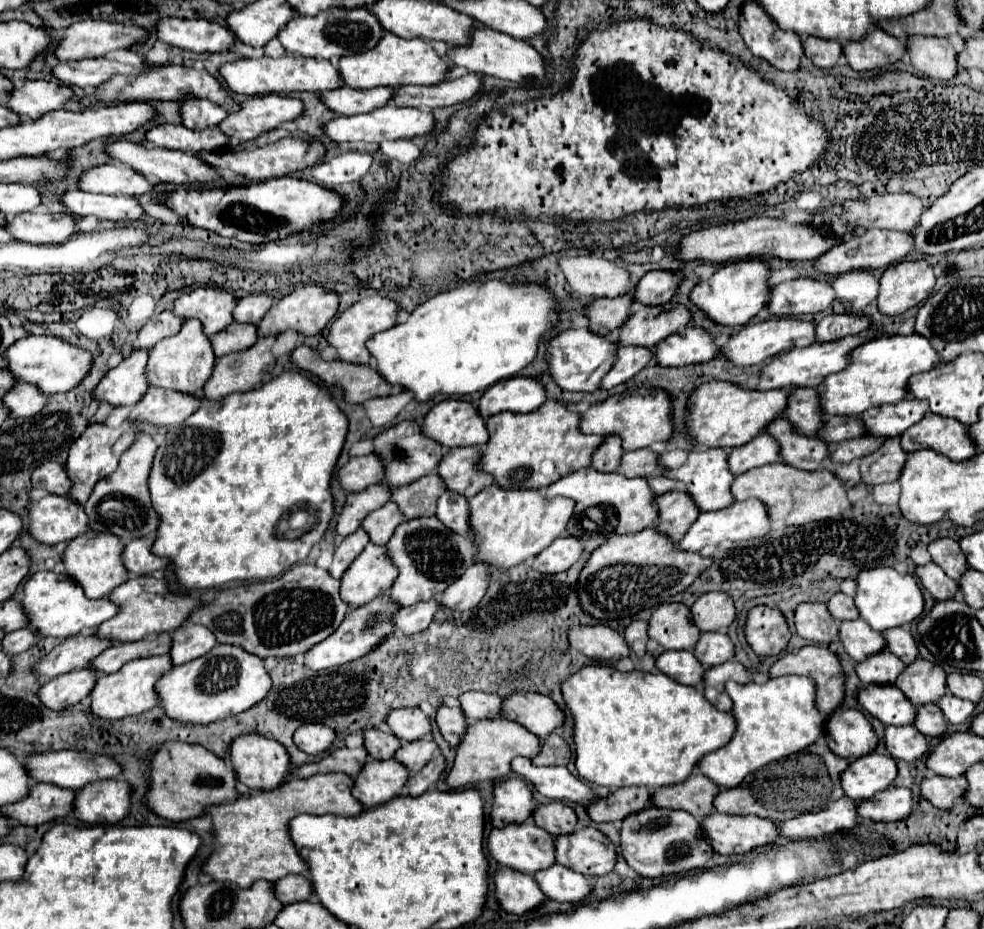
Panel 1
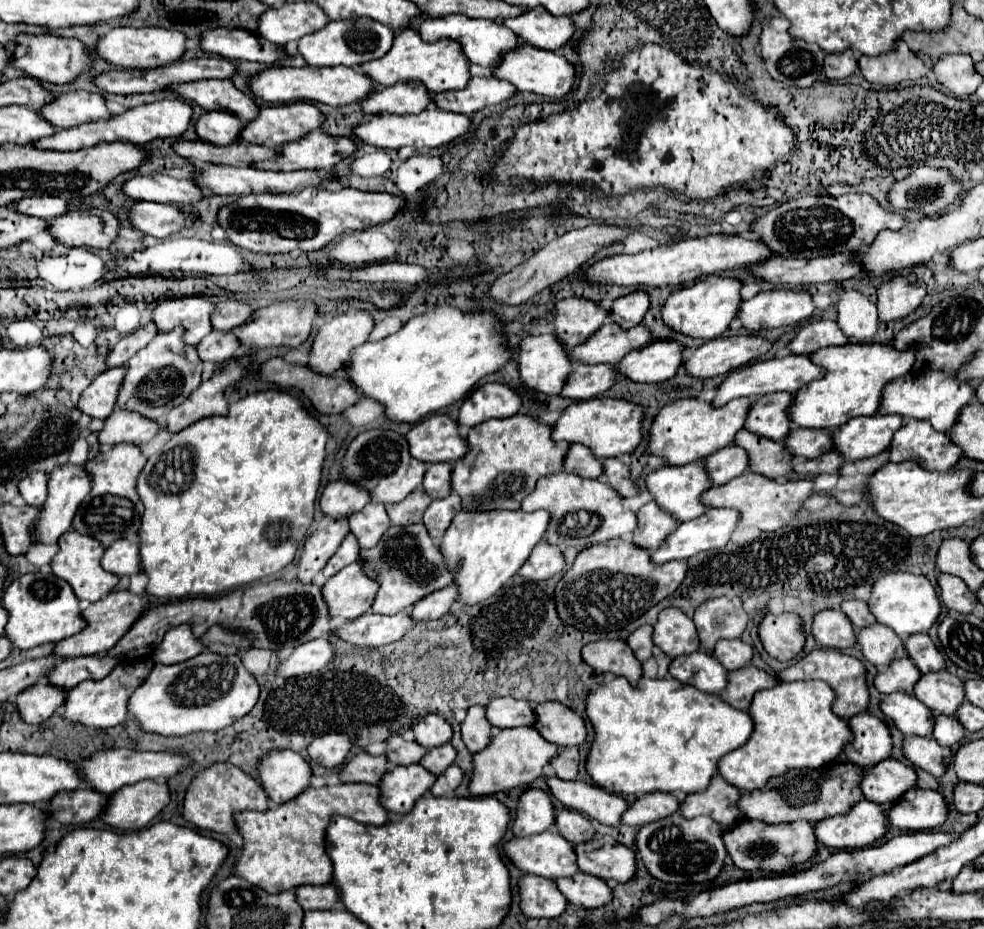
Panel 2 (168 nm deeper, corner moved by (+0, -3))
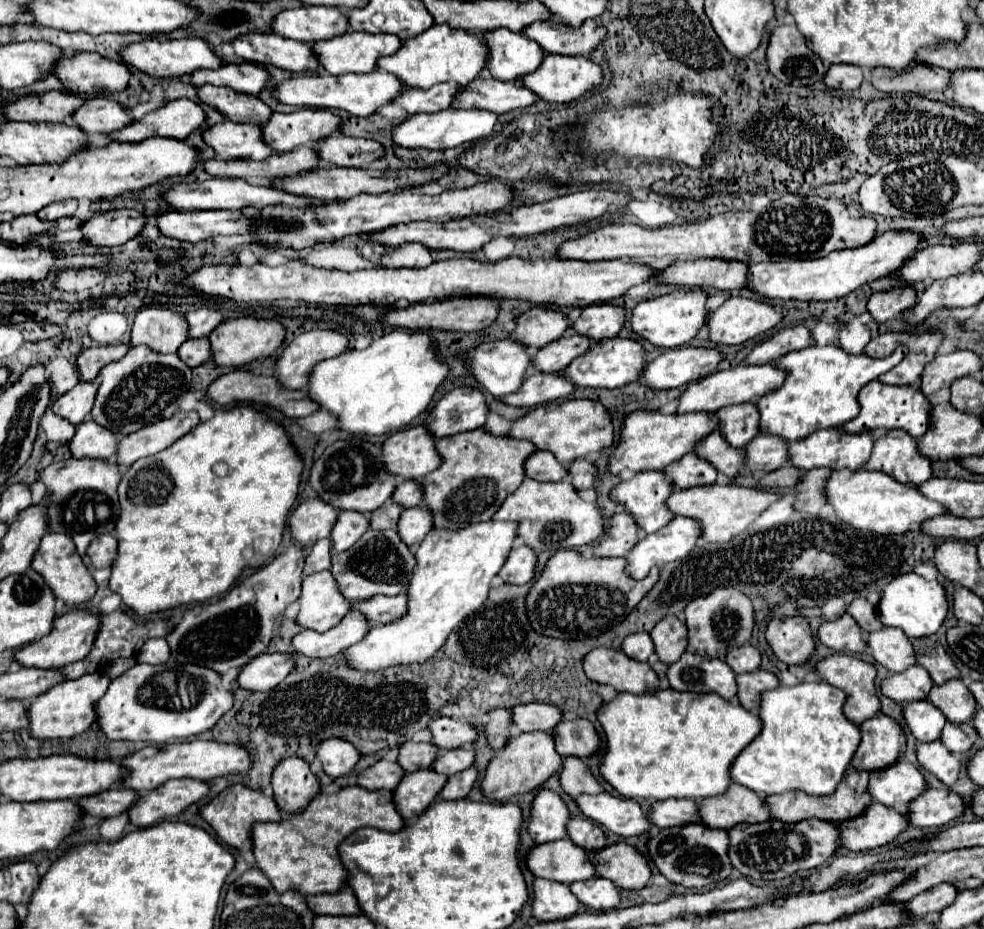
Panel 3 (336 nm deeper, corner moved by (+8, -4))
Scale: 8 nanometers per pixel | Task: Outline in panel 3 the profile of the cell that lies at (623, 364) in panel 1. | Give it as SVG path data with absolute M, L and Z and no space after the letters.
M530 371L526 373L526 381L522 381L522 389L510 397L500 397L500 401L514 407L536 407L554 399L564 399L572 391L574 385L556 373L548 375Z

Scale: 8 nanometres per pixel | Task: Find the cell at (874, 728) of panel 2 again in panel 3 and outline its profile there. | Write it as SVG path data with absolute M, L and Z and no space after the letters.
M876 715L860 725L862 743L852 759L854 769L880 771L894 765L906 749L902 727L888 715Z

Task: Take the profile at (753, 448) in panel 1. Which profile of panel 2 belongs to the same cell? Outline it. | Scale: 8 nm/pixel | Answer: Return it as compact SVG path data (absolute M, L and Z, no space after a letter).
M736 444L714 452L702 462L714 484L726 484L750 468L750 460L746 460L746 450L738 448Z

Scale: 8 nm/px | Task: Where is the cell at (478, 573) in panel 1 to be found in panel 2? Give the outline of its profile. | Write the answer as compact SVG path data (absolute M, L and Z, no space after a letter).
M454 584L432 592L430 596L422 598L420 602L414 604L414 608L410 610L414 620L434 620L434 618L442 618L444 614L450 614L452 606L458 602L458 588L454 588Z

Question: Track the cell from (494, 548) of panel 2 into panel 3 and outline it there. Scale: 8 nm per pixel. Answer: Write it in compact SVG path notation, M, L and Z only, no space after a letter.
M510 521L474 523L454 533L432 529L414 551L418 567L414 567L406 589L406 613L398 621L372 627L362 641L344 649L340 657L346 665L358 671L382 671L386 667L430 659L446 643L452 629L488 599L490 581L504 565L516 539L516 529L518 523Z

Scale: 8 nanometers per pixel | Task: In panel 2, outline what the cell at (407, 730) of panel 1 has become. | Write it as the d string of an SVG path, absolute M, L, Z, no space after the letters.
M426 714L422 720L414 724L414 740L424 748L434 748L446 744L452 738L452 728L444 718L436 714Z

